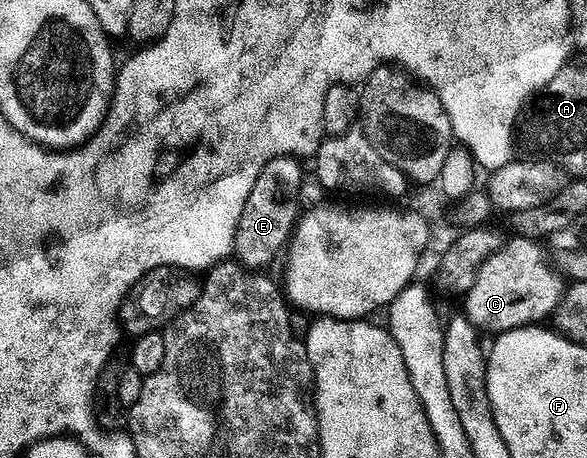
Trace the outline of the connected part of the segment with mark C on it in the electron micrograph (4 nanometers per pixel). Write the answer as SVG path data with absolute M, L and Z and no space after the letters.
M514 236L514 239L505 241L497 252L490 256L480 268L476 276L476 284L472 284L470 290L465 291L466 307L464 313L466 319L479 330L490 333L490 336L503 334L506 330L515 330L521 326L542 324L553 315L554 309L560 304L564 295L564 278L561 273L550 263L546 250L541 241L533 238Z

